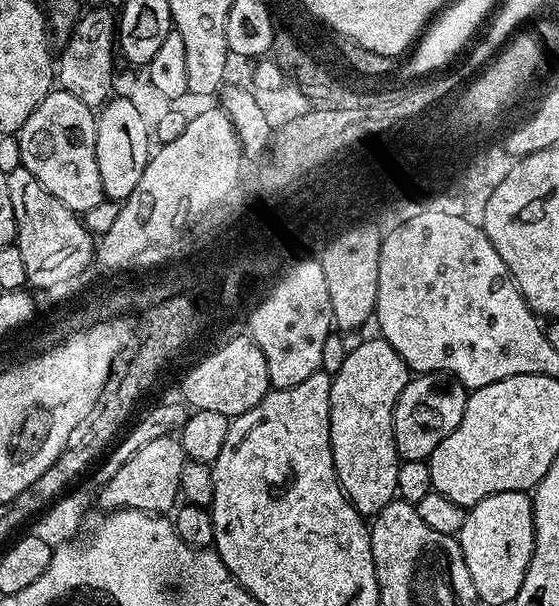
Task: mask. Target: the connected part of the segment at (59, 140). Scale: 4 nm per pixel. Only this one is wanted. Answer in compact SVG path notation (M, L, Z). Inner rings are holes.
M55 88L41 100L41 104L37 104L37 108L33 108L33 112L29 112L29 120L25 120L17 135L21 148L19 165L37 176L45 192L57 196L65 208L80 216L86 216L89 208L97 208L97 204L105 200L101 172L97 168L96 117L96 111L81 104L77 96Z

